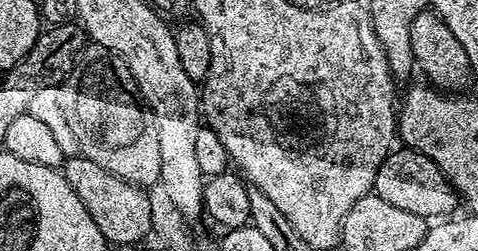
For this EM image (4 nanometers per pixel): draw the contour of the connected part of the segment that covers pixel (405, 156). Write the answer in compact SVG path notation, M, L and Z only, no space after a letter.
M406 146L396 147L385 158L385 162L381 162L373 192L374 195L385 198L385 202L424 218L450 217L454 213L451 211L461 204L458 192L447 181L443 171L425 154L414 152Z

